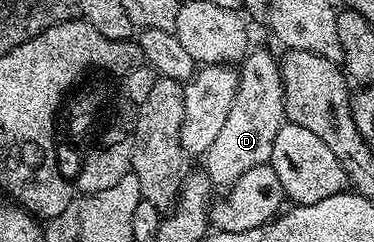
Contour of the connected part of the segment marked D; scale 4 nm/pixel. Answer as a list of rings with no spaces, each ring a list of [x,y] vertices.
[[[250,49],[239,66],[235,104],[231,104],[223,129],[203,155],[203,169],[210,183],[214,187],[228,188],[243,176],[243,172],[247,172],[247,168],[266,165],[275,144],[275,132],[279,132],[286,121],[285,81],[278,55]]]

